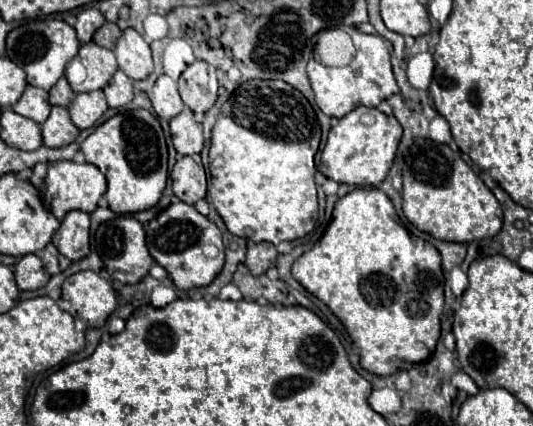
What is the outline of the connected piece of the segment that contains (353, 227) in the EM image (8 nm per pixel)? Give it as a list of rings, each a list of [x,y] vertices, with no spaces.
[[[373,187],[347,193],[335,203],[333,219],[325,235],[293,263],[293,277],[317,299],[321,299],[333,315],[345,325],[353,343],[359,347],[361,367],[375,375],[393,375],[407,371],[415,363],[427,361],[441,337],[439,317],[443,313],[443,271],[437,249],[413,237],[399,221],[391,199]]]

